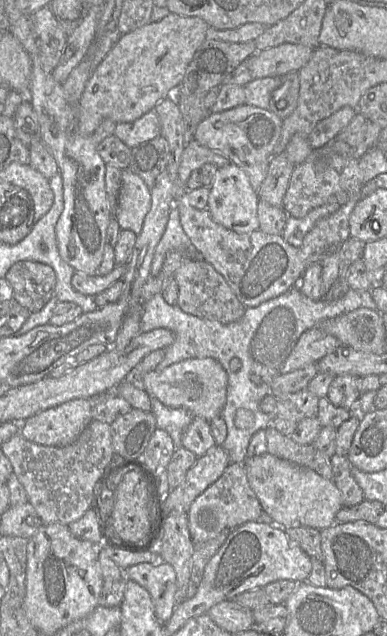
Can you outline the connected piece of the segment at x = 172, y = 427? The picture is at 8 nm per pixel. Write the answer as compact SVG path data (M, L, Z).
M149 394L149 396L157 428L165 430L170 435L176 448L182 446L182 434L191 423L193 419L192 414L184 408L171 408L164 405L154 394Z

